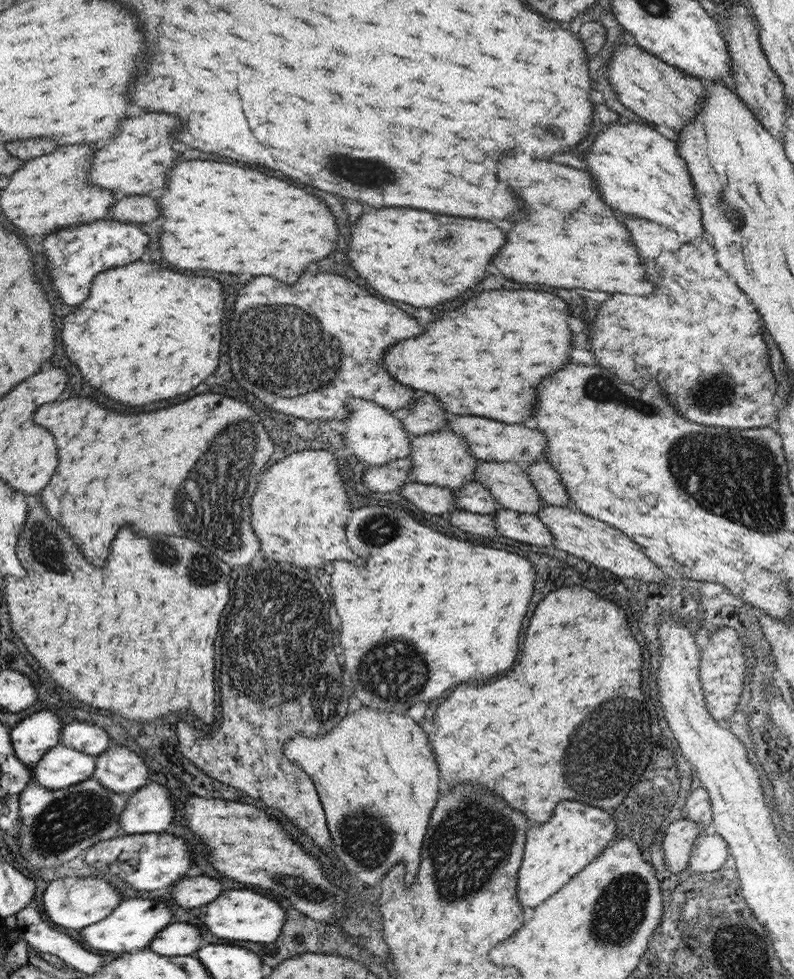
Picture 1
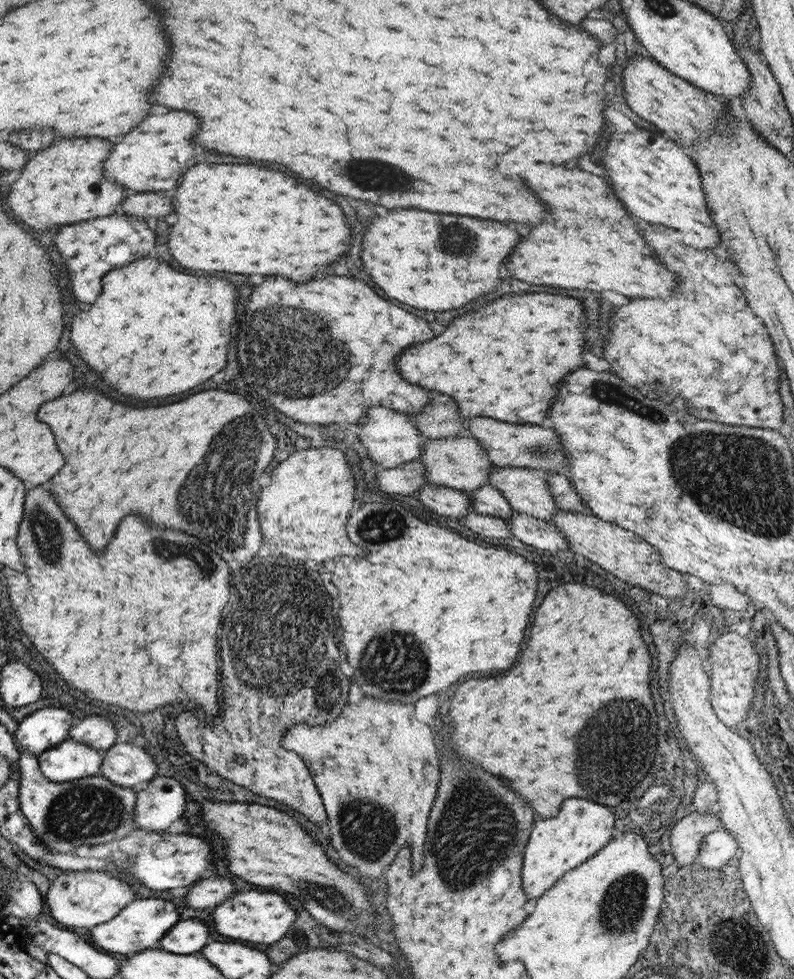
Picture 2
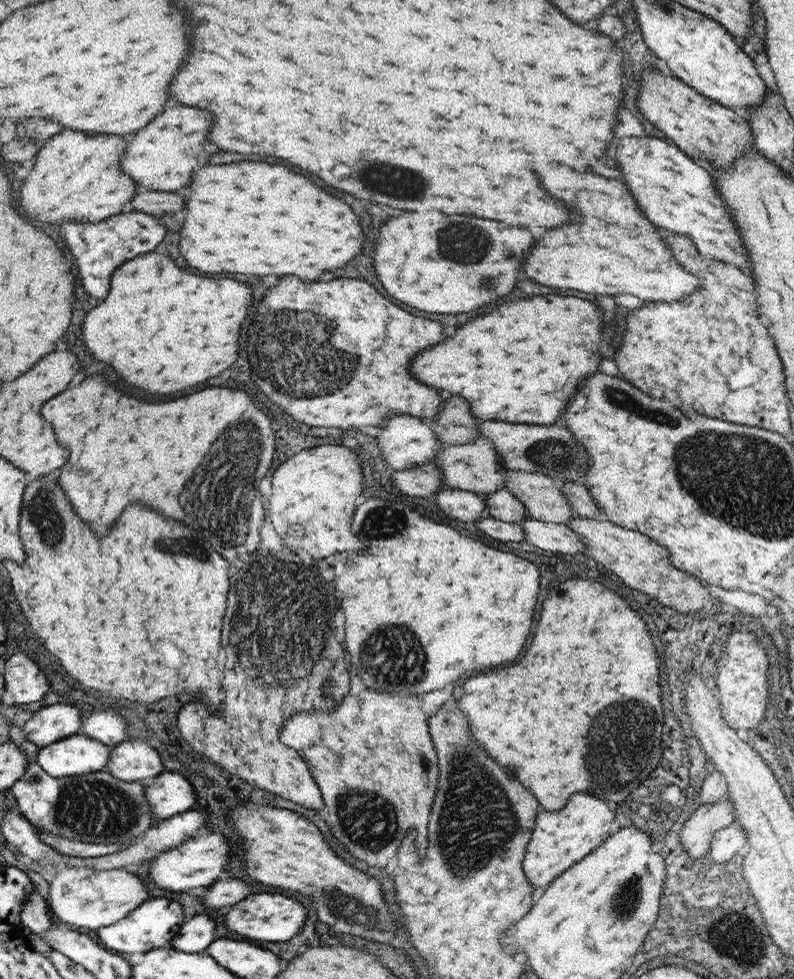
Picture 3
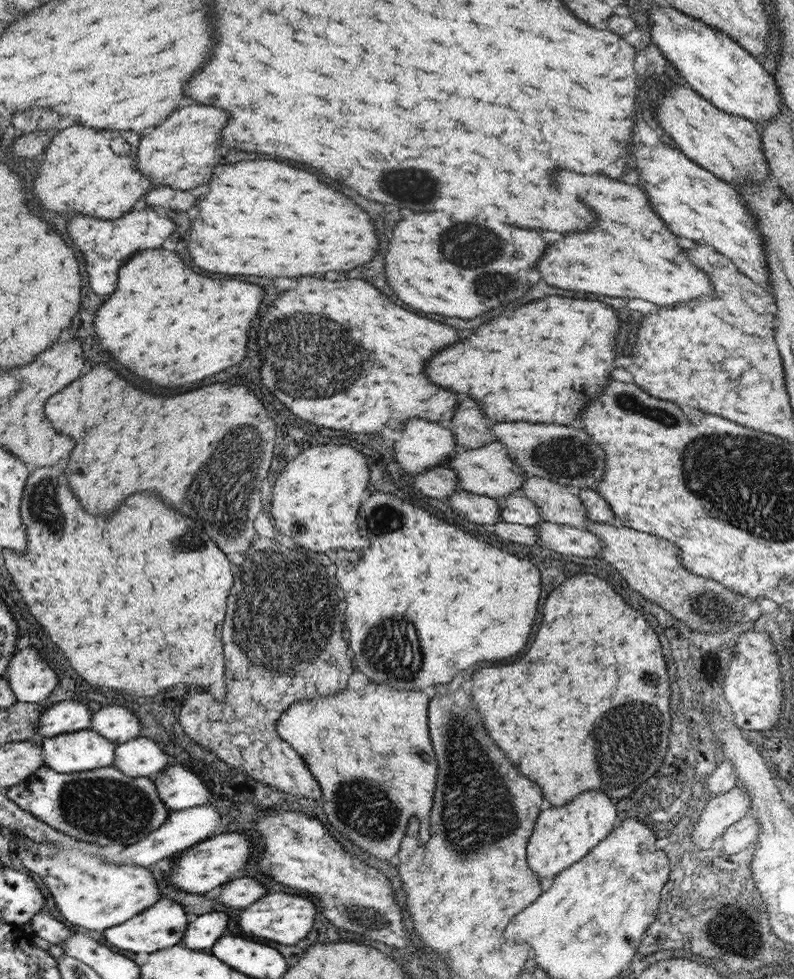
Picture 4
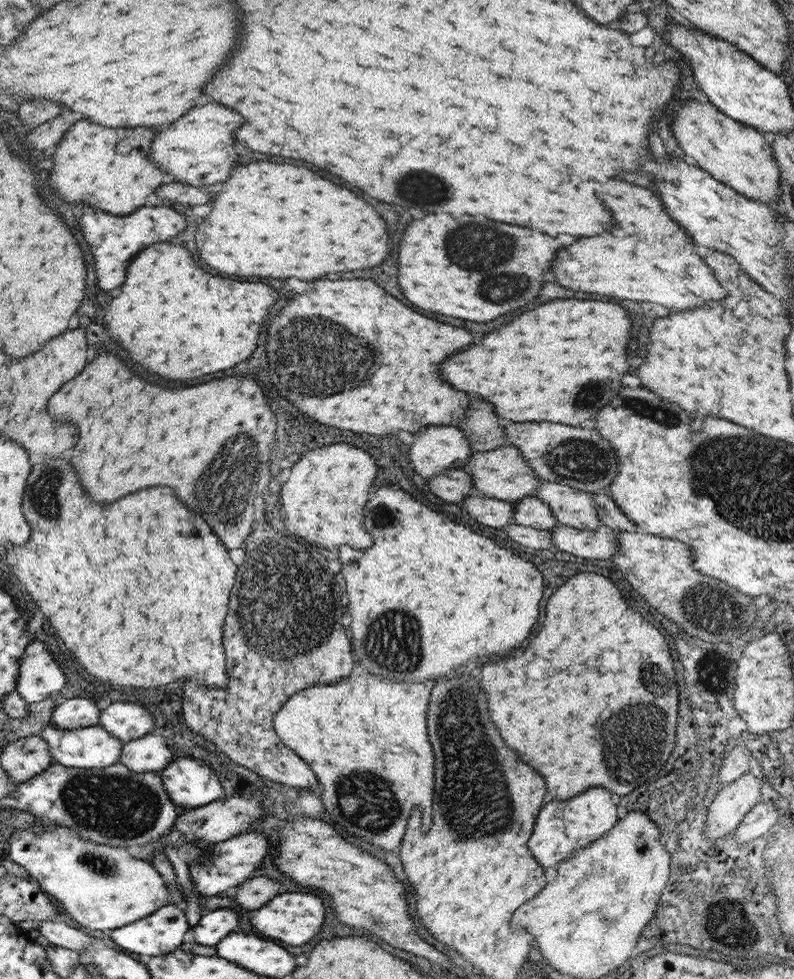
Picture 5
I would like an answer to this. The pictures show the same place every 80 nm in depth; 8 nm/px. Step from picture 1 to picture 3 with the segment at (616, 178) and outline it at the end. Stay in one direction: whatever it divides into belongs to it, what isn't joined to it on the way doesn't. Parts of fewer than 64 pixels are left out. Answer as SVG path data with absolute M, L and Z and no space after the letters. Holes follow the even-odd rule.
M622 138L616 162L620 172L624 172L624 182L636 190L645 215L657 227L685 234L709 257L735 265L746 274L753 270L729 206L714 184L715 178L680 147L660 138Z

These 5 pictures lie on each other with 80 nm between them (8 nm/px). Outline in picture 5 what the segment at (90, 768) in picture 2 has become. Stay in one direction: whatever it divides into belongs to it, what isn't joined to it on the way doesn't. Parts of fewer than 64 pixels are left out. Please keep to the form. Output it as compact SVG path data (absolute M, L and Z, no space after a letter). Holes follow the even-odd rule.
M48 724L41 730L40 735L48 743L53 764L61 764L68 768L95 768L97 770L106 768L118 762L123 752L124 742L99 724L72 730L64 730Z

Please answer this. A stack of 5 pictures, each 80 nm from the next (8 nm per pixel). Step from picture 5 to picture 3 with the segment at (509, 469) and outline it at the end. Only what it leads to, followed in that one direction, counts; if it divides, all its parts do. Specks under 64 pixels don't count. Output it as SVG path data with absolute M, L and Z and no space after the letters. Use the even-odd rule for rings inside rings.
M480 436L466 444L450 444L442 446L432 460L439 469L442 469L443 481L446 487L458 489L485 496L492 494L501 488L505 488L505 482L509 478L509 469L506 468L496 454L495 444L486 437Z

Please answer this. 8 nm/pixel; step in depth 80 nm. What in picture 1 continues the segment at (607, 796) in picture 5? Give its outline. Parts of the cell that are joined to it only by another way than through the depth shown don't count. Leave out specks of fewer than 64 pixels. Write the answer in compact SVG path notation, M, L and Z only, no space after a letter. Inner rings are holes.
M573 800L560 801L548 822L534 823L528 830L528 854L524 854L524 868L520 866L520 898L524 898L524 906L542 904L576 878L608 846L614 830L620 830L620 826L606 809Z

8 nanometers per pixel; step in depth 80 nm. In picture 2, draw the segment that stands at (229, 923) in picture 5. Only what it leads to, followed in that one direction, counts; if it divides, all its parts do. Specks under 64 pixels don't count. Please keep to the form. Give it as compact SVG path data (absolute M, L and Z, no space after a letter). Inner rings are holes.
M187 915L186 918L179 921L179 925L172 927L171 931L166 935L158 949L171 951L172 953L193 953L198 954L202 950L202 946L208 944L210 930L207 923L200 917Z

